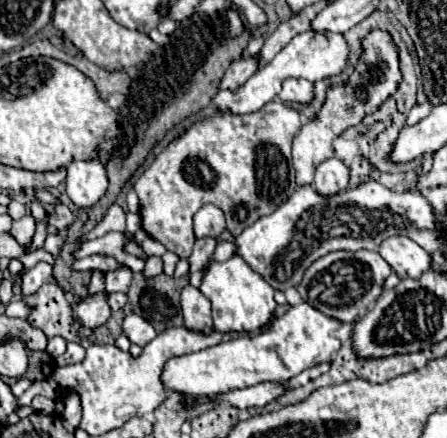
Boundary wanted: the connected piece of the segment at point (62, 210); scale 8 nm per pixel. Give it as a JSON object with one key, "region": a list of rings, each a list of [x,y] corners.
{"region":[[[58,203],[58,205],[50,211],[50,223],[52,223],[56,229],[60,229],[60,231],[68,229],[68,227],[74,223],[74,219],[76,219],[76,215],[74,215],[66,205],[62,205],[62,203]]]}

